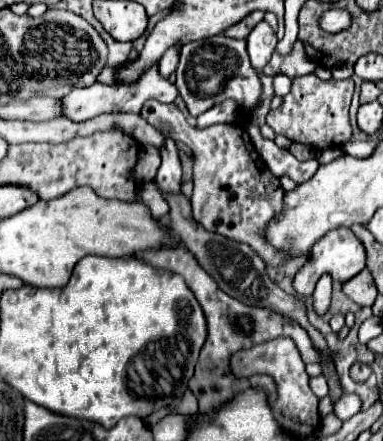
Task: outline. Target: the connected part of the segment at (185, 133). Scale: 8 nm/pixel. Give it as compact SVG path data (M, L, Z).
M147 101L141 109L141 117L161 133L191 147L195 183L191 205L193 217L199 225L203 225L207 231L233 237L239 243L247 243L265 261L267 267L279 267L293 259L287 251L275 249L265 237L267 225L285 209L285 191L281 181L269 173L267 165L255 153L255 147L251 145L251 139L241 125L221 123L207 129L195 129L173 103L159 101Z

